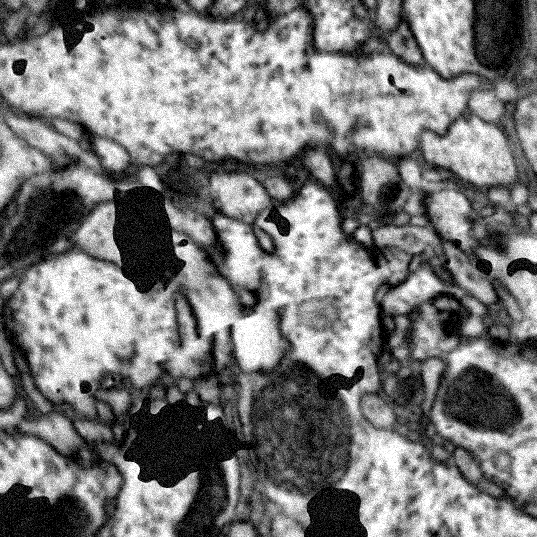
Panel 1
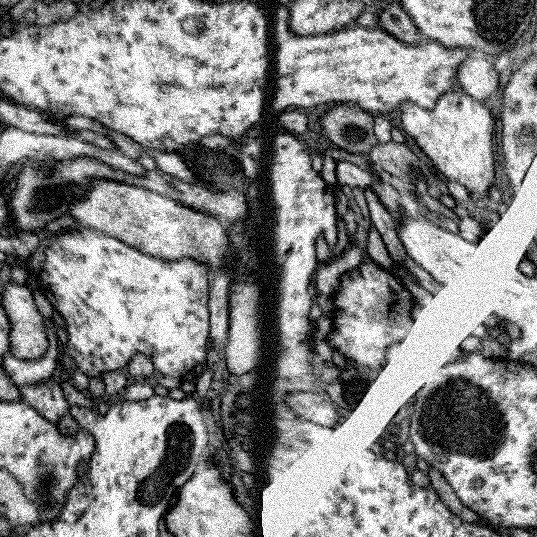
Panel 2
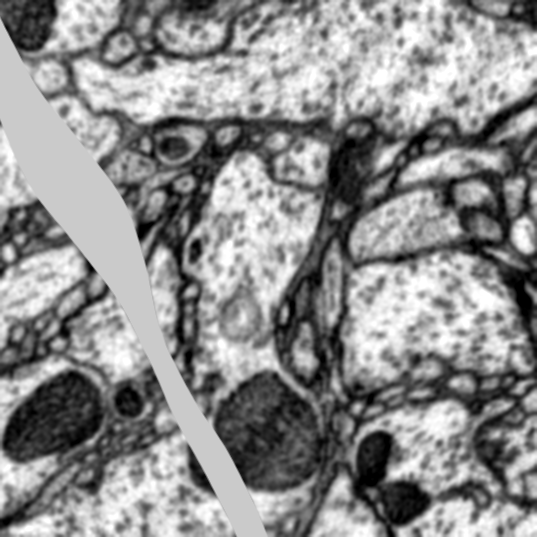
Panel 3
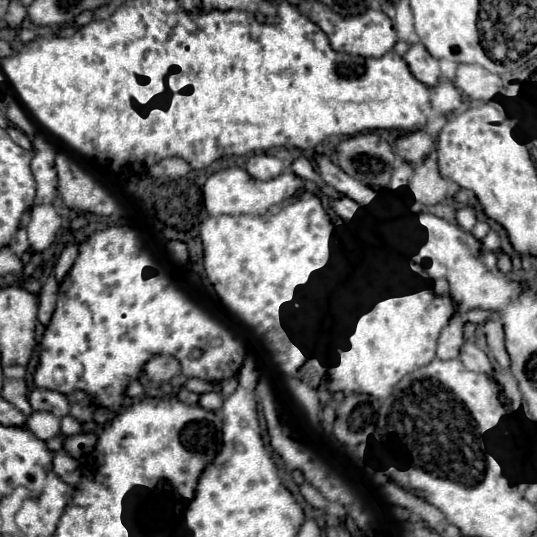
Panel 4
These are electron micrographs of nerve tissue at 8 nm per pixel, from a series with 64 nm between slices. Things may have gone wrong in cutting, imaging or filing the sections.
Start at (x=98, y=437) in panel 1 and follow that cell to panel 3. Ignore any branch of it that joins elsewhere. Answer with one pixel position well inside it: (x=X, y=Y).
(x=521, y=386)

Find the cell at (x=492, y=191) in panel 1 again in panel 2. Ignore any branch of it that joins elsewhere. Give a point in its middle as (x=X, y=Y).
(x=458, y=193)

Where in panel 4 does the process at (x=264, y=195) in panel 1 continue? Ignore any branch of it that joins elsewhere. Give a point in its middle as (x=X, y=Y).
(x=232, y=192)

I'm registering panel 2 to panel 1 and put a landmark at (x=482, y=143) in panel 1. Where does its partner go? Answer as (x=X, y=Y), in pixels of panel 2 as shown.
(x=467, y=128)

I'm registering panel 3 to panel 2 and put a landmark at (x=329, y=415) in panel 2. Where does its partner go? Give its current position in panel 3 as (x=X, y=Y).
(x=151, y=427)

